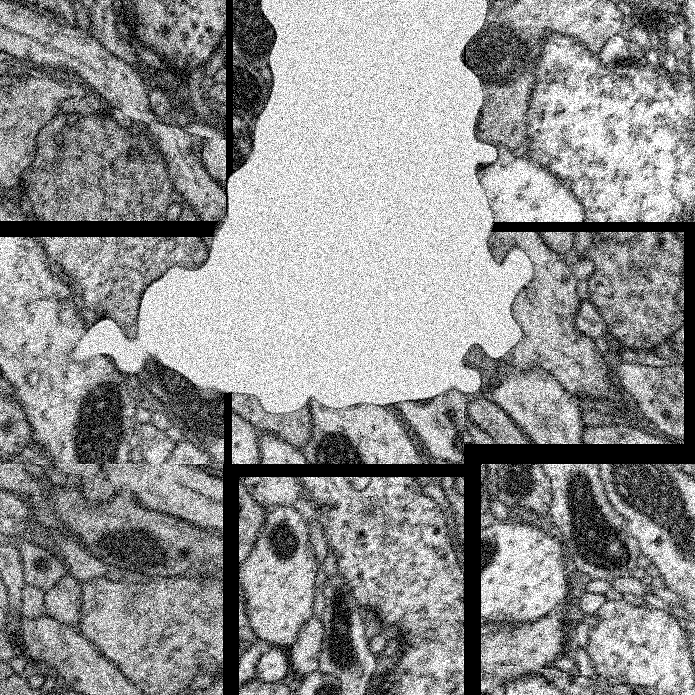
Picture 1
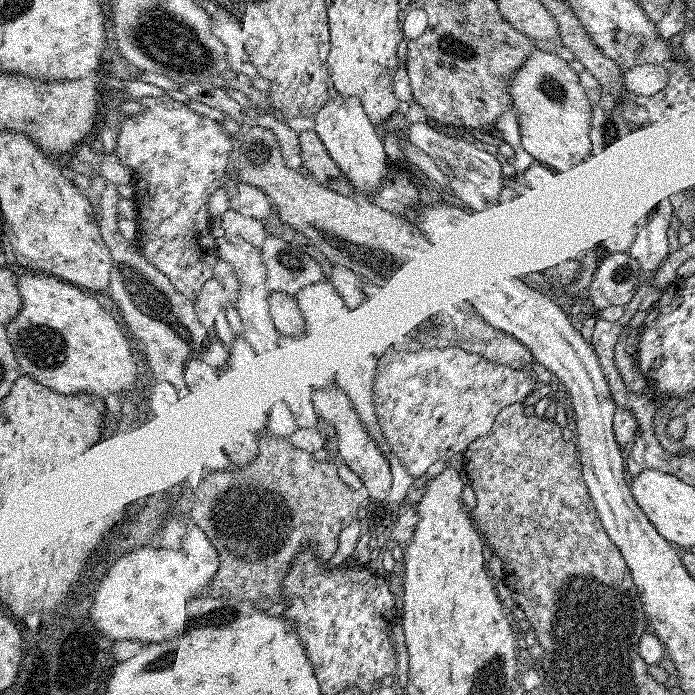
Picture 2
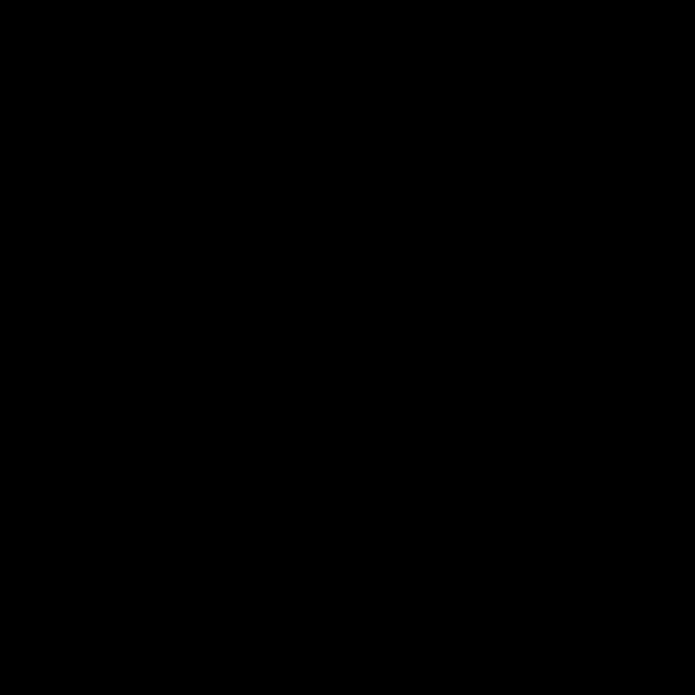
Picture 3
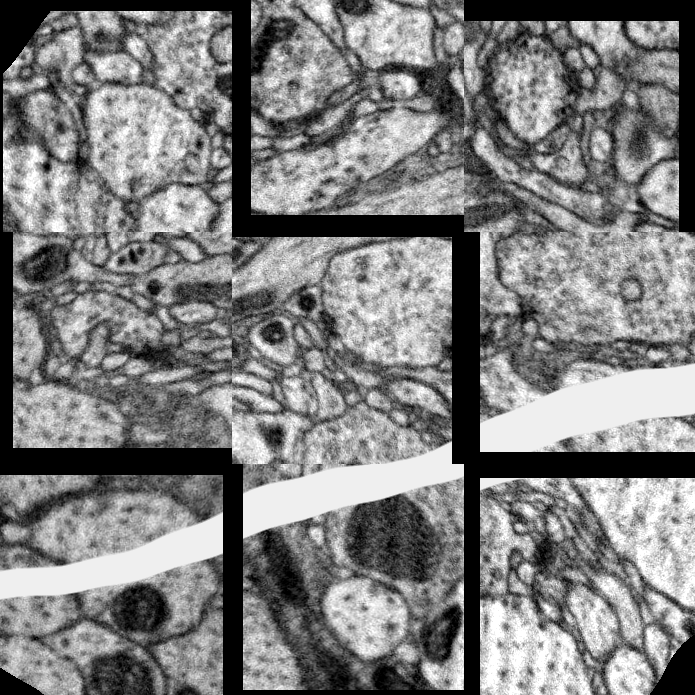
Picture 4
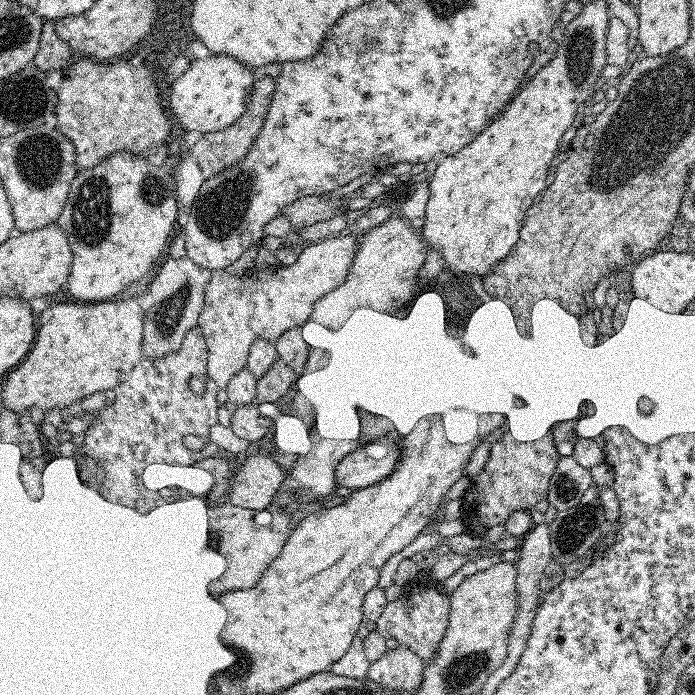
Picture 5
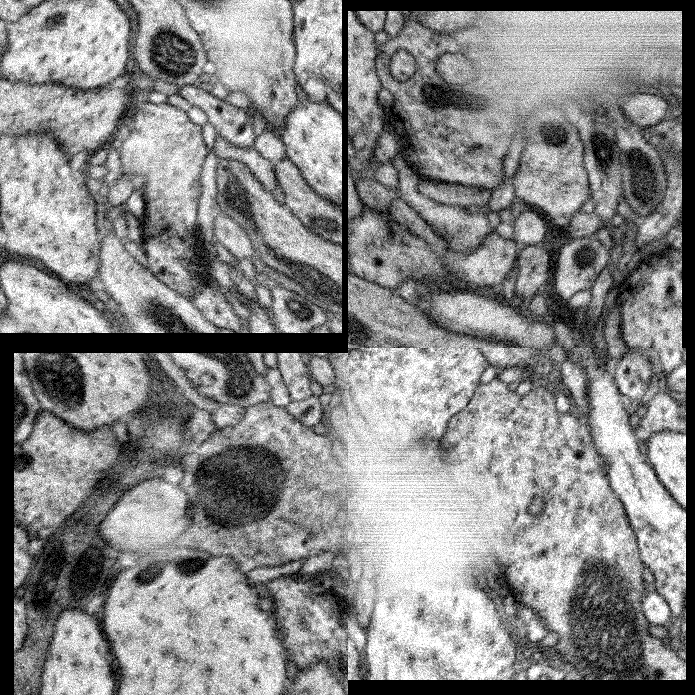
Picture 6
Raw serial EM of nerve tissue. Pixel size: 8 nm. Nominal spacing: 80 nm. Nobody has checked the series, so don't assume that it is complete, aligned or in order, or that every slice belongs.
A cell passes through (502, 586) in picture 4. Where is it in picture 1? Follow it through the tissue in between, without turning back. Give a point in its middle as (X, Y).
(494, 54)

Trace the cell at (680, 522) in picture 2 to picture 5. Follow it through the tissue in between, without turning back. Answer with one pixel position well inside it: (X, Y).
(661, 282)

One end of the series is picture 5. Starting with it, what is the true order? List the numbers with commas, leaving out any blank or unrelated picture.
5, 1, 2, 6, 4

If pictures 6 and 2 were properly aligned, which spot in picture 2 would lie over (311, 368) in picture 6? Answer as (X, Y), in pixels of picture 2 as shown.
(279, 319)

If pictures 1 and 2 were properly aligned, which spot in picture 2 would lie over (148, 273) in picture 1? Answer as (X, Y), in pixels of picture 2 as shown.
(561, 556)

